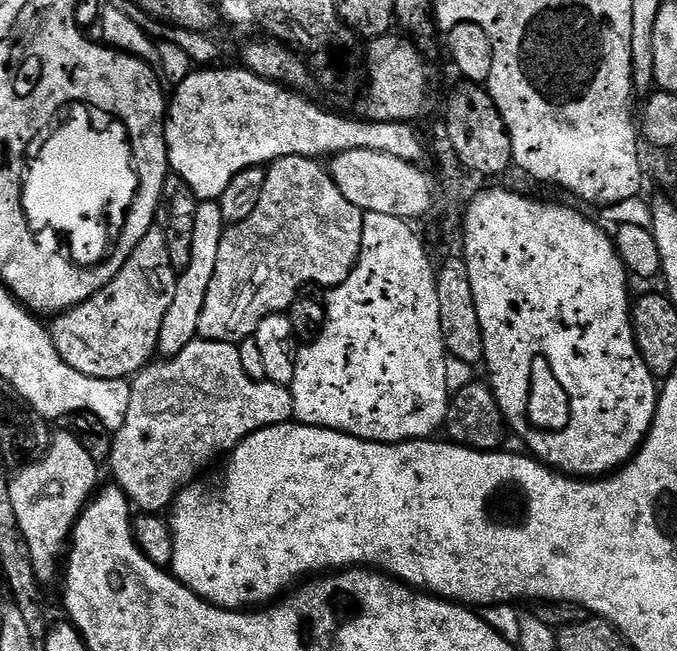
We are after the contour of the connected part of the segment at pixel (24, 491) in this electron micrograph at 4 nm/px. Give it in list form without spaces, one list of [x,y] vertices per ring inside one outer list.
[[[64,430],[51,437],[46,451],[39,457],[37,464],[28,464],[21,470],[17,476],[11,477],[10,497],[14,504],[14,515],[18,520],[18,526],[21,527],[22,536],[29,546],[30,558],[33,560],[34,574],[44,586],[48,586],[52,579],[59,577],[62,572],[62,553],[69,543],[72,527],[75,526],[76,520],[84,508],[92,499],[97,491],[96,471],[98,465],[90,454],[72,436],[71,431]]]

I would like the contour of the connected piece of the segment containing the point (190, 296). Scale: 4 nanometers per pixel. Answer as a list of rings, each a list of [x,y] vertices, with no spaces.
[[[205,200],[197,203],[194,214],[194,250],[190,250],[190,266],[179,273],[174,302],[170,302],[170,310],[166,310],[166,318],[162,318],[162,330],[158,334],[157,353],[161,357],[182,354],[190,342],[198,336],[198,318],[202,318],[202,305],[206,303],[206,290],[210,290],[210,282],[214,278],[214,266],[218,266],[218,246],[224,237],[226,225],[222,218],[219,203]]]

